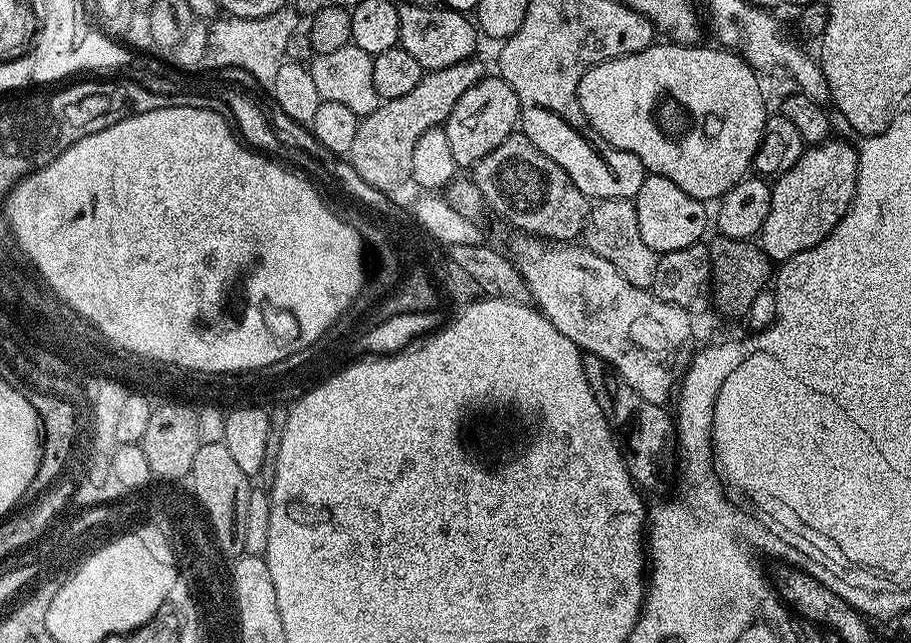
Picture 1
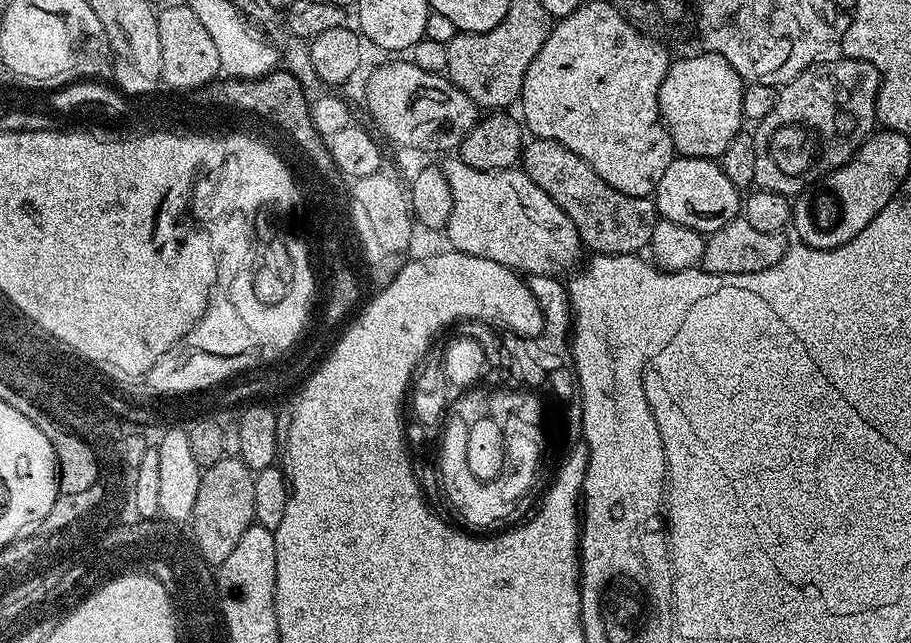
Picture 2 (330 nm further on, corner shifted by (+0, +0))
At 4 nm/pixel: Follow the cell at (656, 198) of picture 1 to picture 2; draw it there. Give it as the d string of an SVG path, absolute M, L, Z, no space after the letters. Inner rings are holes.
M677 155L666 166L666 174L658 181L654 193L656 211L670 222L678 222L678 226L690 226L690 230L698 230L701 234L711 234L737 219L742 212L742 192L726 178L716 160L694 158Z

